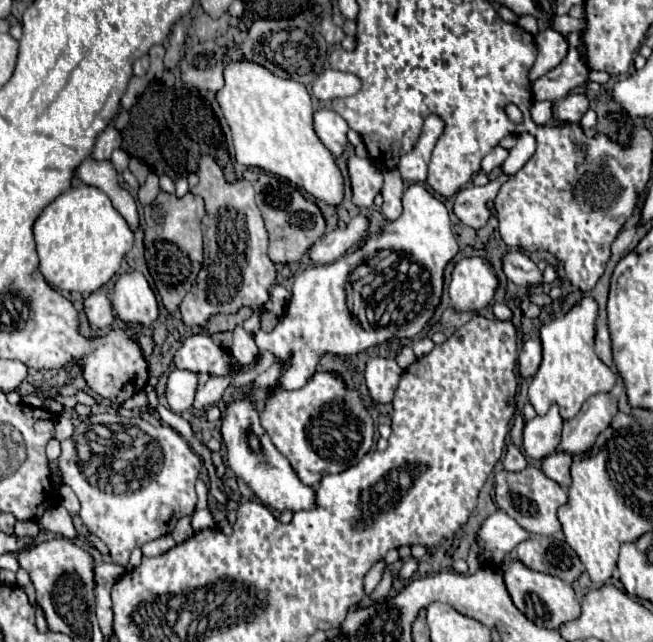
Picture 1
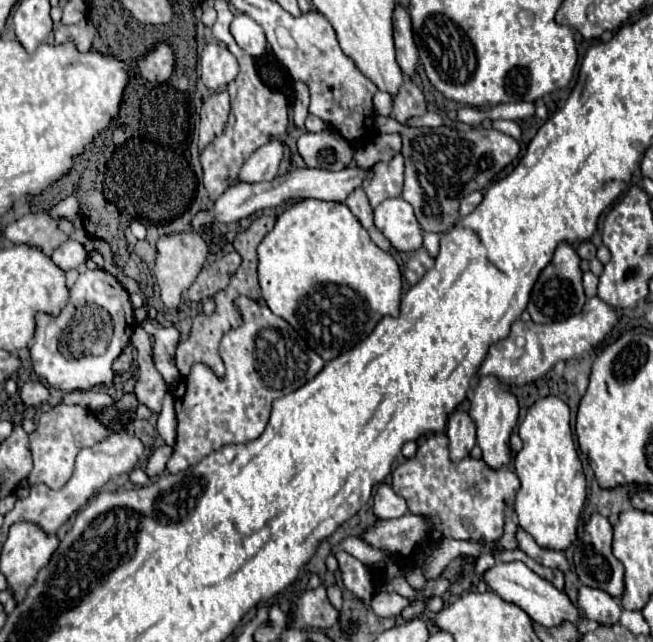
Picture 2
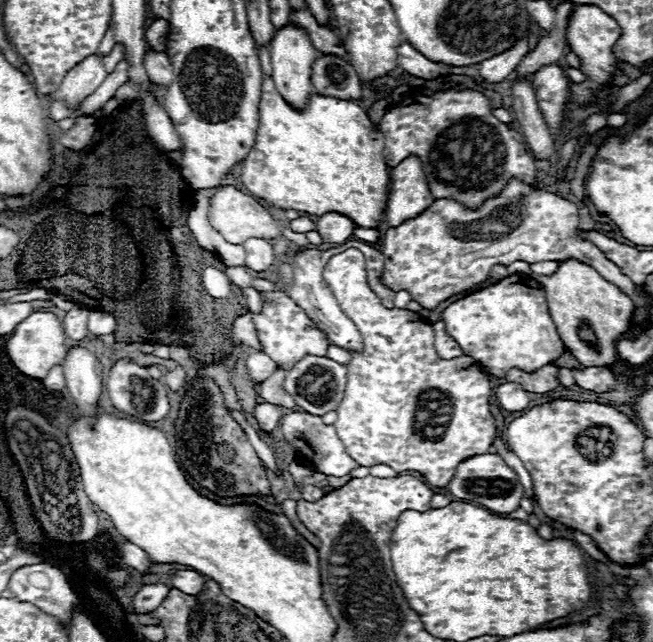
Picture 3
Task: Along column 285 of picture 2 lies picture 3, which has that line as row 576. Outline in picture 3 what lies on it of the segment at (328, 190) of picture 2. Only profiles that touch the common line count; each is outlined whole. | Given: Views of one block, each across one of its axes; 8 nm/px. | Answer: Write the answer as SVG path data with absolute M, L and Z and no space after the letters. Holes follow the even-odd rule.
M178 570L174 572L174 578L172 578L172 586L190 596L200 594L204 584L206 584L206 578L196 570Z

